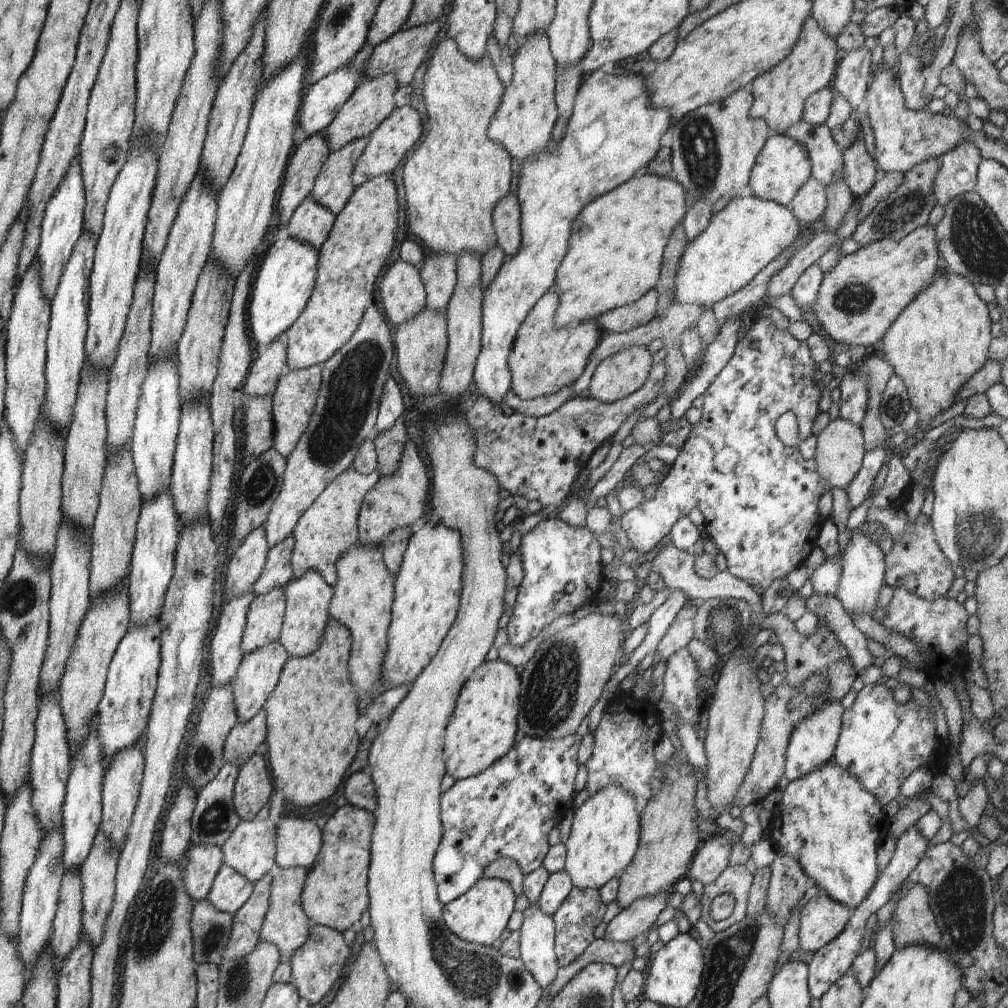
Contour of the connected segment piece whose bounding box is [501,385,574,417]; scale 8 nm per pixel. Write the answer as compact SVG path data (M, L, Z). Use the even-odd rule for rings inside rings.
M568 385L554 394L524 400L516 396L514 391L510 389L501 402L504 402L506 406L510 406L514 413L522 413L529 417L543 417L562 406L568 399L572 398L572 394L574 394L574 387Z

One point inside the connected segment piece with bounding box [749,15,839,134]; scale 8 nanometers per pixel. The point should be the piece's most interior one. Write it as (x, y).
(778, 95)

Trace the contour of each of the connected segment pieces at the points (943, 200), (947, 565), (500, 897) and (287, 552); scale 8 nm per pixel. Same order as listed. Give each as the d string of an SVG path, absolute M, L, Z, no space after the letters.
M962 143L942 156L940 170L933 178L932 194L936 204L944 206L953 196L975 190L977 170L982 162L980 151L972 143Z
M920 513L912 522L910 520L908 522L902 536L893 542L891 550L883 558L885 584L892 589L902 587L929 601L946 597L955 579L954 566L938 546L931 519Z
M482 876L470 890L443 906L443 919L450 932L458 938L490 947L508 926L508 919L514 912L515 900L516 894L505 880Z
M292 534L286 540L269 549L262 574L253 584L256 596L265 595L276 587L286 586L286 583L293 579L290 560L295 545L294 541Z

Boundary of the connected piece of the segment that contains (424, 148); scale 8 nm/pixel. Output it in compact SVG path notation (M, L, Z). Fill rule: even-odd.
M448 34L436 46L424 75L423 86L430 128L424 136L424 144L414 150L414 154L402 168L409 226L413 234L419 236L430 248L430 252L444 251L458 258L462 253L470 251L480 257L497 242L492 213L496 203L510 192L513 160L501 144L488 138L487 132L504 89L505 86L487 54L479 59L468 58Z

